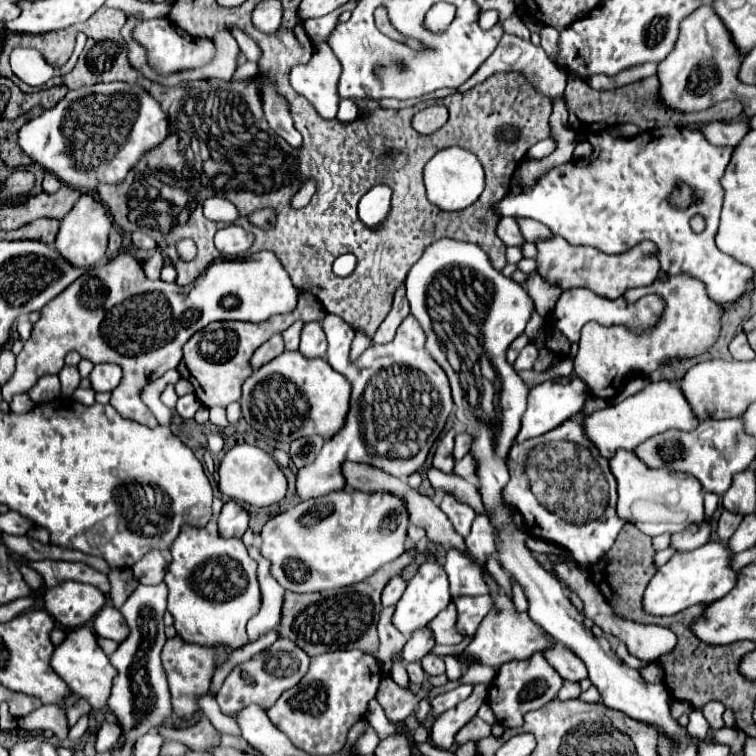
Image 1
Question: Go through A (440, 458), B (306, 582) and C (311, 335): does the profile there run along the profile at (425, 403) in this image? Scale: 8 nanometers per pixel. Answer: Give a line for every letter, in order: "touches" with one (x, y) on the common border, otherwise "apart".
A: touches (437, 439)
B: touches (323, 495)
C: touches (323, 331)

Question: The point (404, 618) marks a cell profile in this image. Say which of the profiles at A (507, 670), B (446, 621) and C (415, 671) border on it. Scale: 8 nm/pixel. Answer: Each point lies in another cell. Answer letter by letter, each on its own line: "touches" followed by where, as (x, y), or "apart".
A: apart
B: touches (438, 613)
C: apart

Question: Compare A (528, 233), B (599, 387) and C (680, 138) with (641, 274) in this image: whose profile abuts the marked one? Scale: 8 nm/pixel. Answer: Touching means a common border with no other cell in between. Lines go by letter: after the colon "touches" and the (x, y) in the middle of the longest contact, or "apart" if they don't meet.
A: touches (545, 239)
B: touches (642, 286)
C: touches (615, 253)

